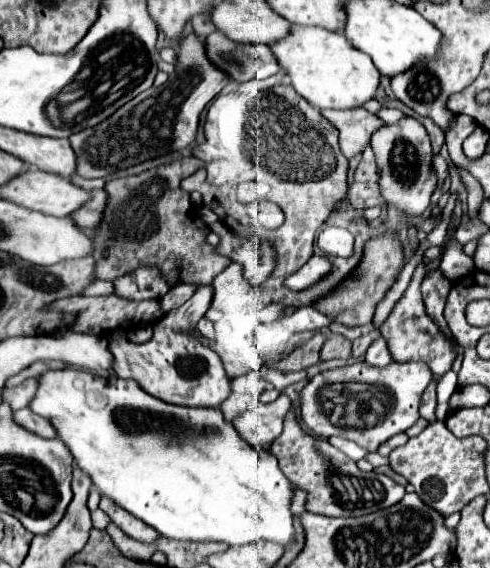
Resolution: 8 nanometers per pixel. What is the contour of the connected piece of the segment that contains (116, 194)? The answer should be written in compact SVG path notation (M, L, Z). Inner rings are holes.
M185 157L169 165L145 171L141 175L107 181L109 205L95 237L95 277L119 279L137 267L155 267L167 279L169 287L189 283L211 283L231 261L217 253L217 247L207 243L209 227L199 217L189 195L181 191L181 179L193 175L203 163L195 157Z

